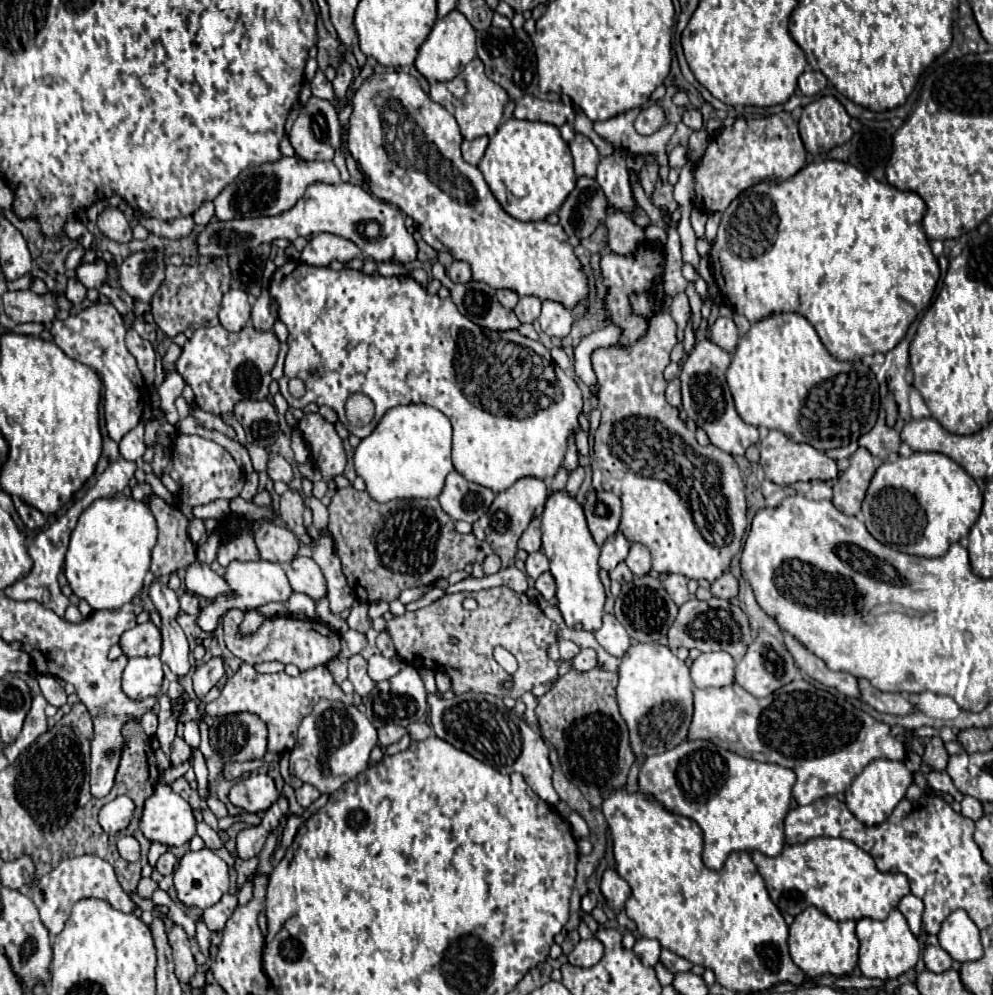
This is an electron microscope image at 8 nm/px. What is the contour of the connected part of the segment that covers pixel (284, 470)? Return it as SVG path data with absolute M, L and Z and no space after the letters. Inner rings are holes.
M269 453L269 465L267 465L267 473L273 481L283 481L283 483L291 483L293 479L293 467L277 453Z

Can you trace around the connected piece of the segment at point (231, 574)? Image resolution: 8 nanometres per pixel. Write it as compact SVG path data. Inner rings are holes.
M233 561L227 569L225 569L225 579L231 587L231 591L235 595L223 595L223 597L217 597L215 601L211 601L209 607L205 607L201 613L199 613L199 625L205 633L213 633L215 627L217 627L217 619L227 613L229 609L241 609L241 611L247 611L247 609L255 609L259 605L265 605L265 603L271 603L271 601L279 601L279 603L285 603L293 589L287 581L287 575L283 571L283 567L279 563L271 563L271 561L249 561L249 563L241 563L241 561Z

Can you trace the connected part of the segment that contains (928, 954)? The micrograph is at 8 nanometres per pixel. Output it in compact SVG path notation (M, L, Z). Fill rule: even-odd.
M929 945L929 947L925 949L923 959L925 959L925 967L927 967L929 971L933 971L933 973L949 971L949 969L951 969L951 963L953 963L953 959L949 957L949 953L943 951L943 949L937 947L937 945Z

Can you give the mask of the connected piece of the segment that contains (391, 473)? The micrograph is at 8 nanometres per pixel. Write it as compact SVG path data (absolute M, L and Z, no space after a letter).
M425 403L397 405L381 417L369 437L361 439L353 455L353 465L365 481L365 491L377 503L437 497L447 473L453 471L451 423L441 411Z

